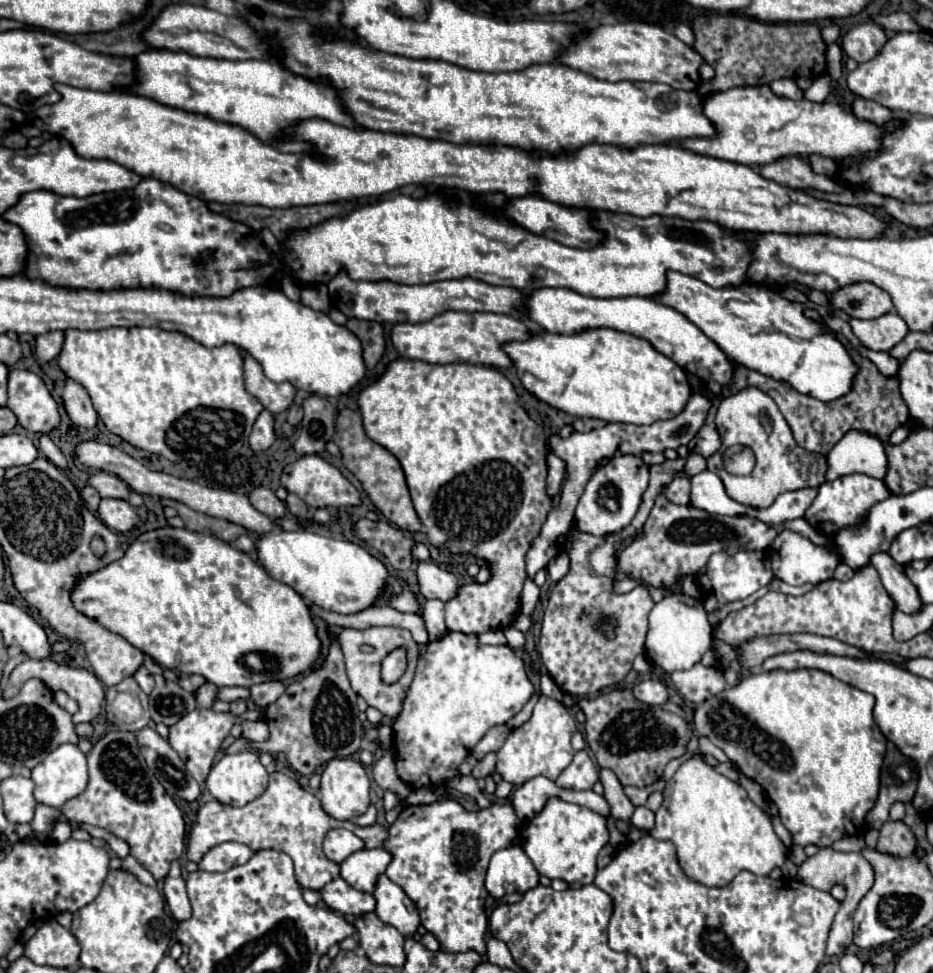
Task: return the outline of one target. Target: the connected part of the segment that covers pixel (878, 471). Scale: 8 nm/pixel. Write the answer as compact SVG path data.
M852 429L826 455L826 481L834 481L850 473L864 473L876 479L884 479L884 471L888 469L884 455L886 453L882 449L880 437Z

